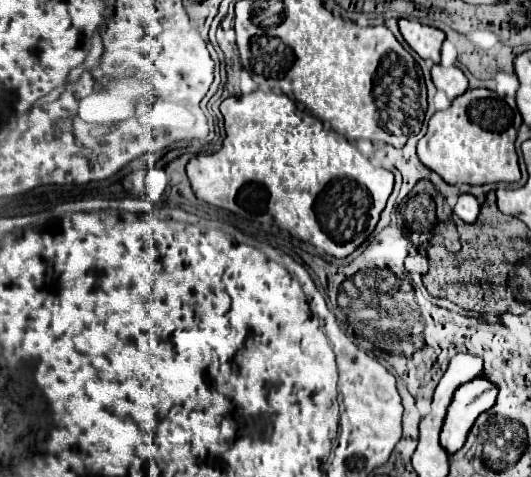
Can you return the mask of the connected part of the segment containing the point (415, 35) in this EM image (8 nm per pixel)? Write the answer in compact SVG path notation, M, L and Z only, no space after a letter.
M400 19L398 27L400 27L404 41L422 59L430 59L432 63L440 63L440 47L444 41L444 31L440 31L436 27L422 25L418 21L408 21L408 19Z

